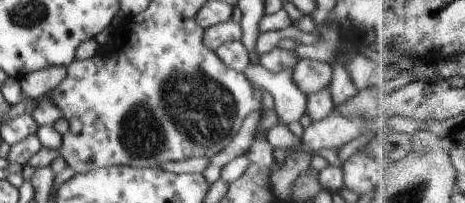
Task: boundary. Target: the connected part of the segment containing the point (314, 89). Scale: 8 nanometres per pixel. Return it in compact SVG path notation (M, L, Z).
M300 59L293 69L293 82L303 94L317 94L331 83L333 70L329 63L314 59Z

